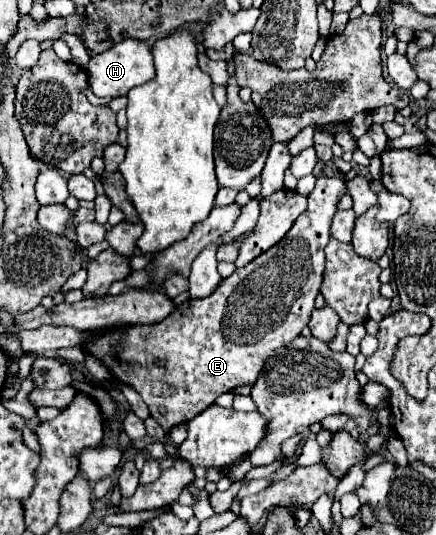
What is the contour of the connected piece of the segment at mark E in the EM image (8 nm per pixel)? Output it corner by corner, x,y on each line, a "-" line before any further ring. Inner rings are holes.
319,177
315,189
313,189
313,191
309,193
309,197
307,197
307,199
309,199
307,211
297,217
295,225
287,231
287,237
283,237
283,241
279,241
279,243
273,245
269,251
265,251
263,255
259,255
257,259
253,259
249,265
235,269
235,273
229,275
229,277
225,277
225,279
219,283
219,287
217,287
209,297
189,299
189,301
181,303
169,317
165,317
161,323
155,323
155,325
129,325
129,327
125,325
125,327
103,329
103,331
85,331
85,333
83,333
83,343
81,343
81,347
83,347
89,355
93,355
95,359
99,359
105,367
111,367
111,363
113,363
113,377
115,377
117,381
133,387
133,389
143,397
143,401
149,405
151,417
155,417
165,431
169,431
169,429
175,427
175,425
181,425
181,423
191,421
195,415
199,415
201,411
205,411
209,405
213,405
215,399
217,399
221,393
233,391
233,389
239,387
239,385
253,385
253,383
257,381
261,369
265,367
267,359
269,359
277,349
289,345
295,337
299,337
301,331
303,331
303,327
307,327
307,323
309,323
309,319
311,319
311,313
313,313
313,309
315,309
313,303
315,303
315,299
317,299
317,295
319,295
319,291
321,291
321,283
323,283
323,271
325,271
325,251
323,251
323,249
325,249
325,245
327,245
329,239
331,239
331,231
329,231
329,229
331,229
331,219
333,219
333,215
335,215
335,211
337,211
337,201
339,201
339,197
341,197
345,191
347,191
347,187
345,187
345,181
343,181
341,177
-
159,407
165,407
167,411
165,411
165,413
159,413

